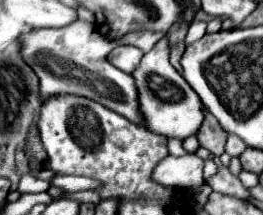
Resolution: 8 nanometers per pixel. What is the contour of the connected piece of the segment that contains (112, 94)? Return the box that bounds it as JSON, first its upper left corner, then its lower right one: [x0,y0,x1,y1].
[20,20,146,128]

